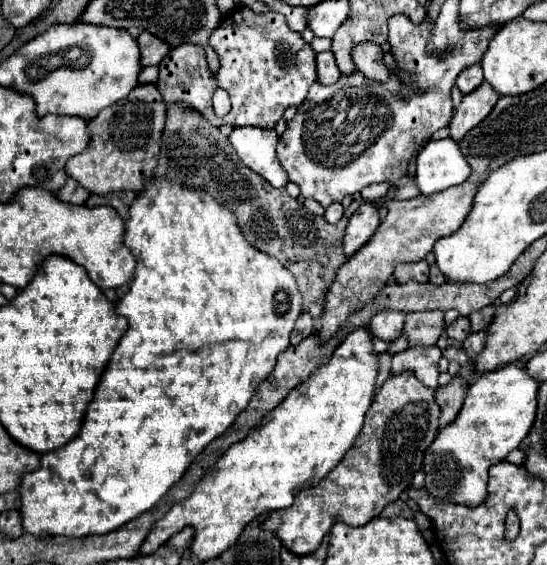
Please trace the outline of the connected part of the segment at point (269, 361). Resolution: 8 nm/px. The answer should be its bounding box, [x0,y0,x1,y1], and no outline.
[20,180,302,538]

